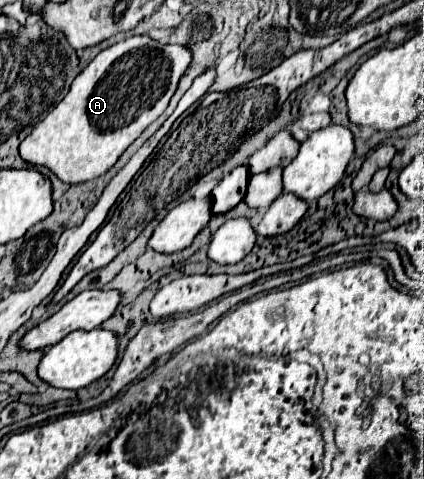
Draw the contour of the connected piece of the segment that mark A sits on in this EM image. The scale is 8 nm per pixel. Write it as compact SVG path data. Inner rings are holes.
M133 36L99 52L89 66L73 80L67 96L31 130L21 142L19 154L27 164L49 168L65 184L81 184L105 174L133 140L167 108L177 82L189 66L191 52L183 46L165 48L149 36Z

